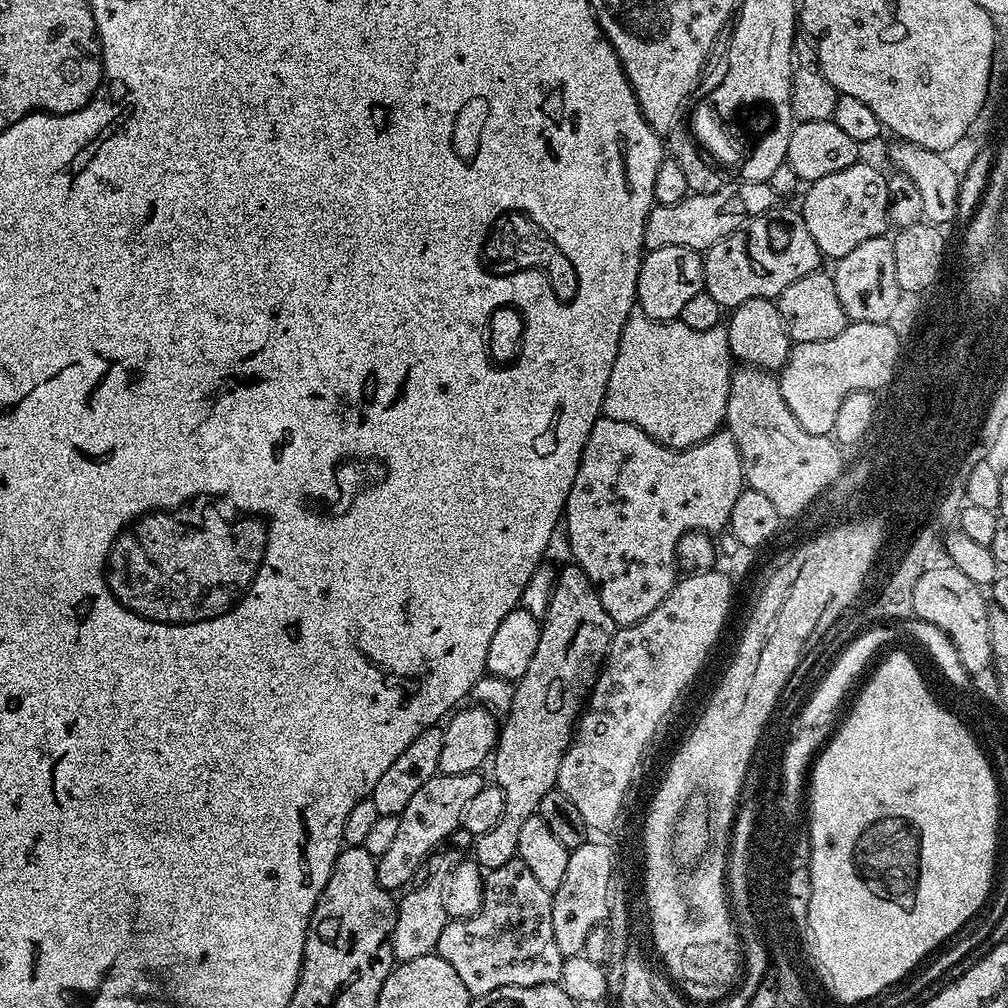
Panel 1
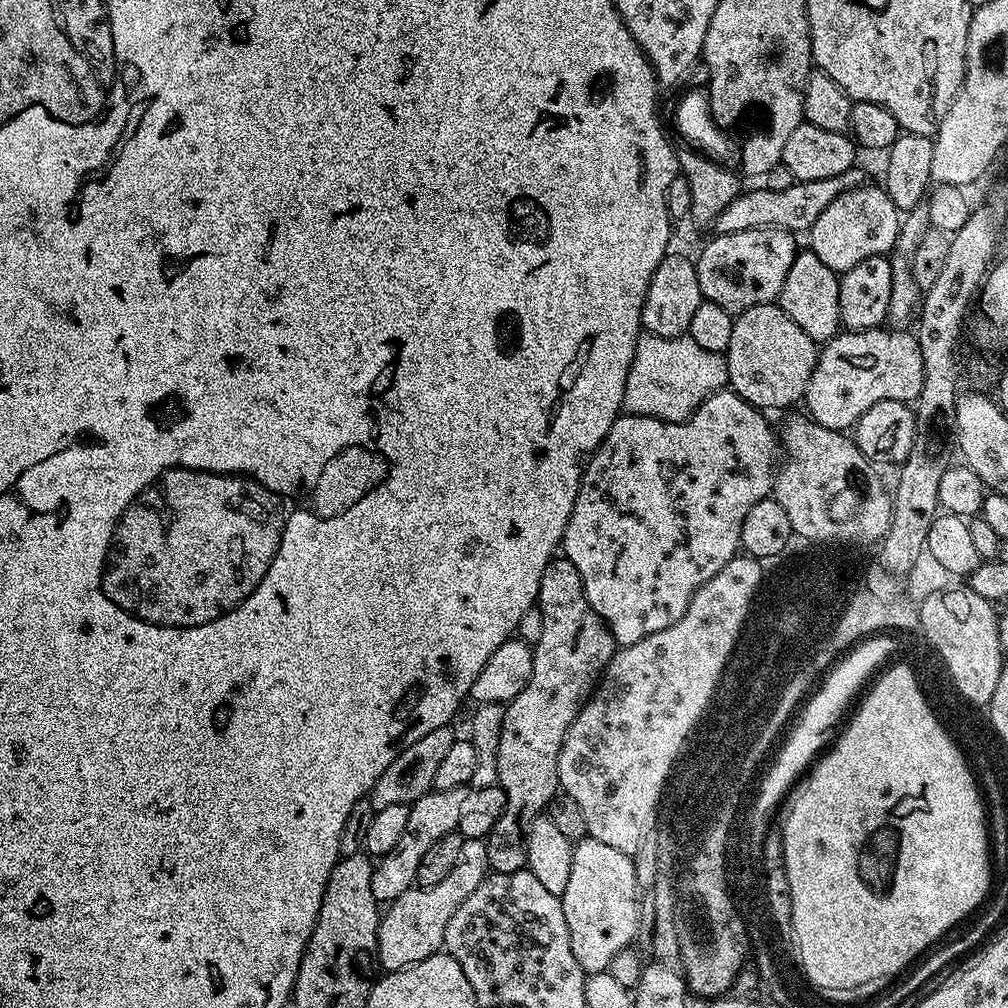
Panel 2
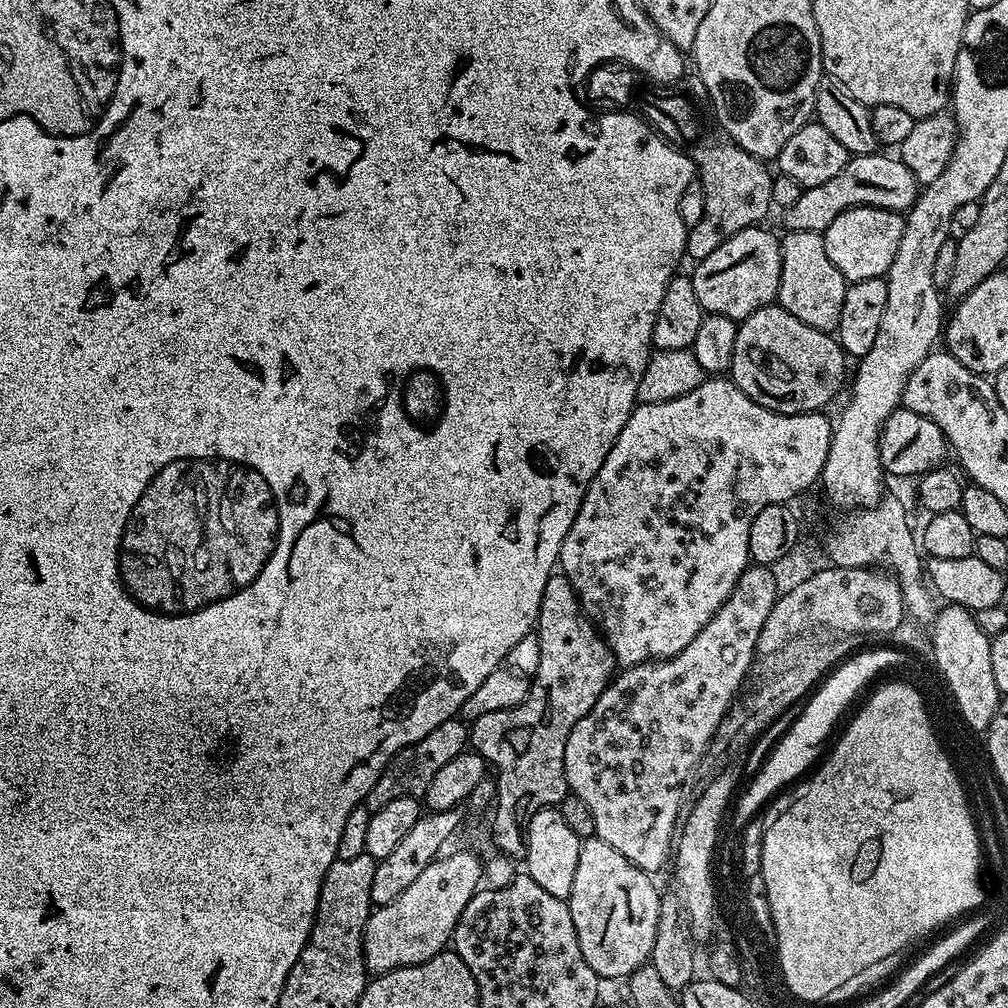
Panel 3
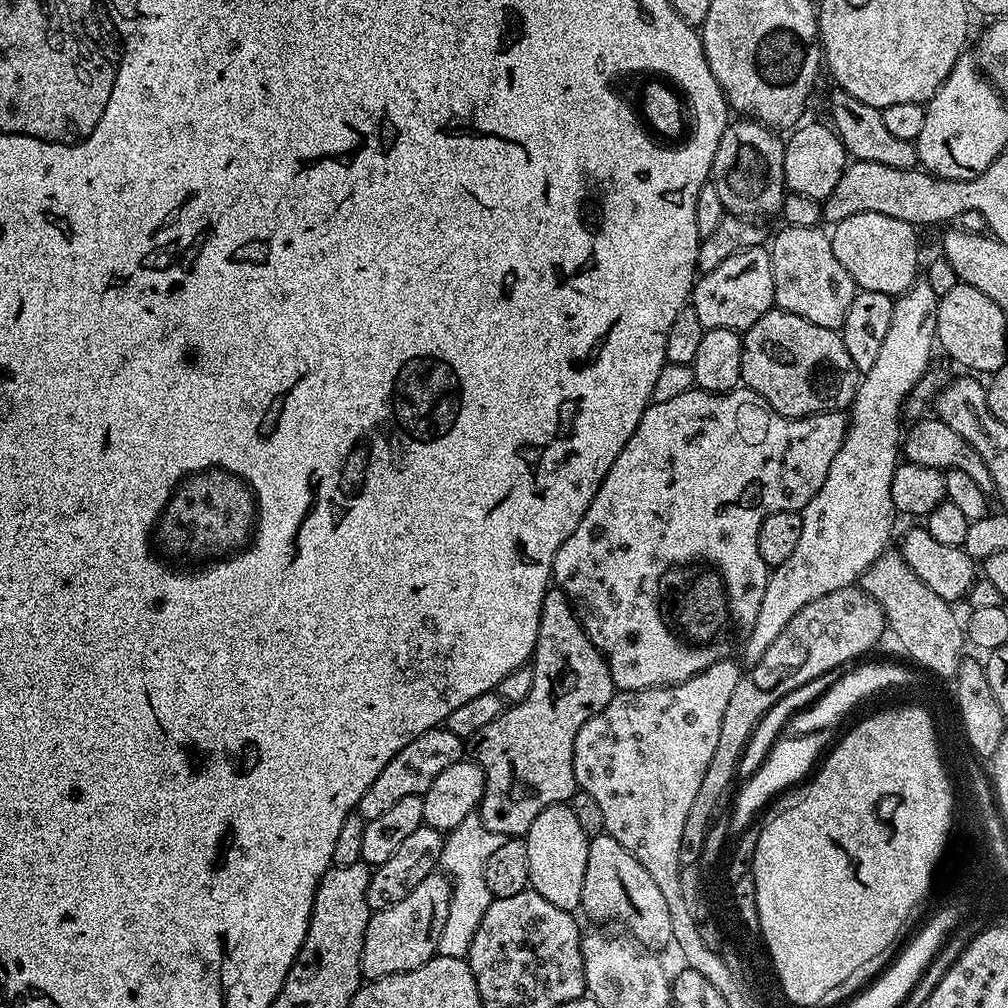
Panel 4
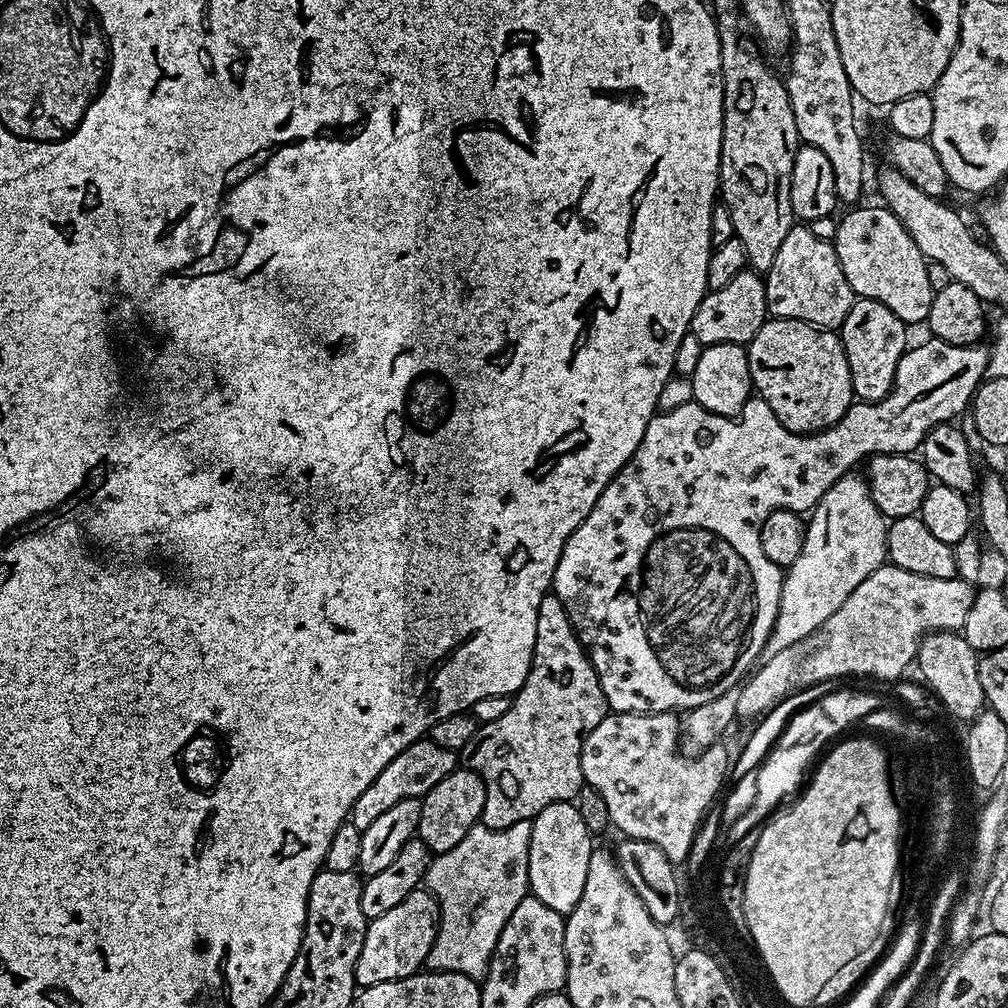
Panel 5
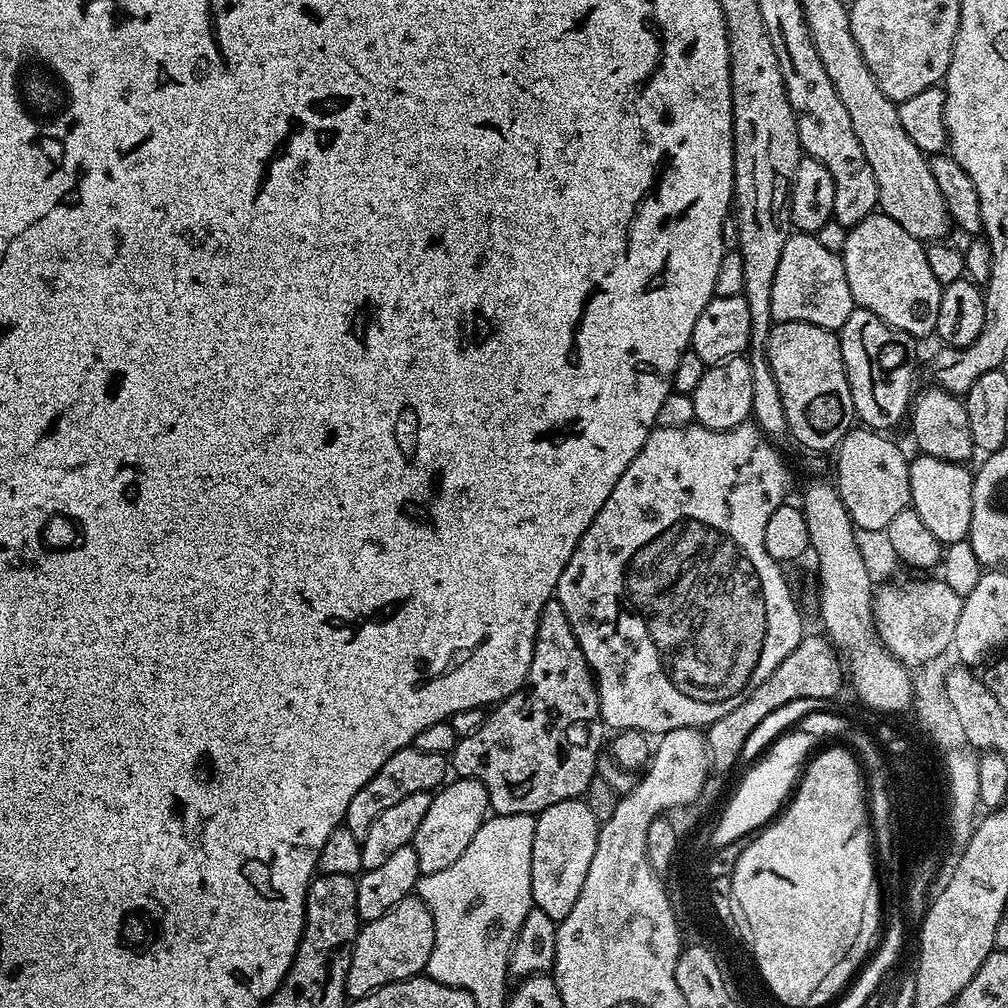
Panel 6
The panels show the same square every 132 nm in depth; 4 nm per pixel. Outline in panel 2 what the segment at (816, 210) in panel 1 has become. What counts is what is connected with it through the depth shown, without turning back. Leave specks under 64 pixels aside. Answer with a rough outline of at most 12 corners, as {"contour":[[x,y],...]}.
{"contour":[[883,186],[838,194],[810,251],[838,274],[891,253],[902,213]]}

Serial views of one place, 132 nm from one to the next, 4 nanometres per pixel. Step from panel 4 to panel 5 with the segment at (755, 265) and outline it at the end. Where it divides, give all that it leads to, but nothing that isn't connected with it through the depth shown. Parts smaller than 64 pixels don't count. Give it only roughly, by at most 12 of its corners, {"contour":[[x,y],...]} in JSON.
{"contour":[[764,276],[704,295],[690,335],[746,346],[767,319]]}

